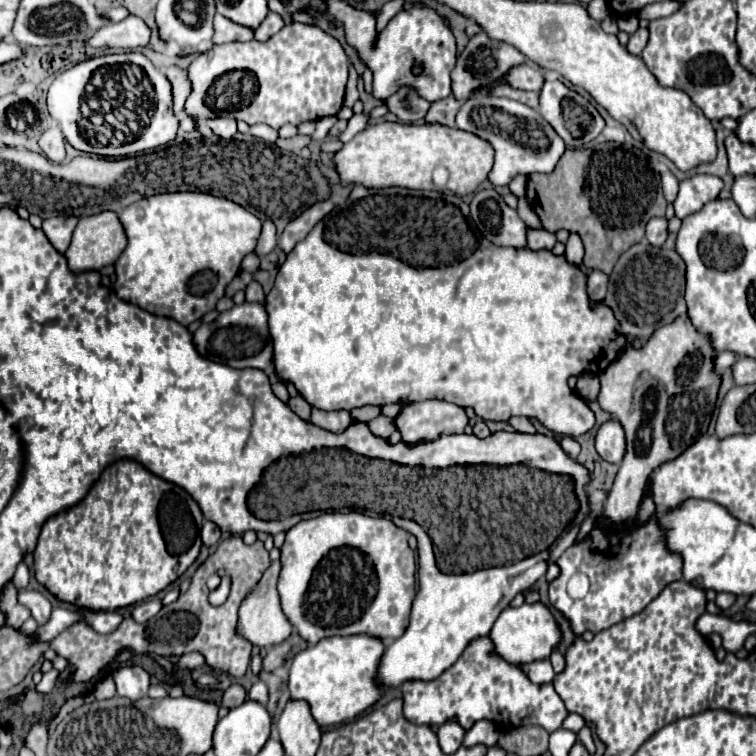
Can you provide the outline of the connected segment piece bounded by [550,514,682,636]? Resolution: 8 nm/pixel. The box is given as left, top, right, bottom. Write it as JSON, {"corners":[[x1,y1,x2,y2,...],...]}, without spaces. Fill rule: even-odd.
{"corners":[[656,514,646,524,634,526,634,532,620,536,604,536,600,522,580,542,572,544,560,558,560,576,550,582,550,602,570,622,572,630,582,636,586,630,598,634,634,614,640,614,658,594,672,582,682,580,682,556,672,552,666,544,666,532,660,526],[574,572,582,572,590,578,590,592,582,600,572,600,566,592,566,584]]}

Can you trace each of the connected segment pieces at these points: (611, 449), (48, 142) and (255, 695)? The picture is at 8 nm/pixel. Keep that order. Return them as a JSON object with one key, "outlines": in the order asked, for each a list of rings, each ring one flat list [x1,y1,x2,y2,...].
{"outlines":[[[608,420,598,428,596,434,596,452,606,460,620,464,626,452,624,444,624,428,618,420]],[[50,128,42,134,40,138,40,148,46,154,48,160,52,162,62,162,66,152,64,152,64,136,58,128]],[[256,682,250,692,248,692,248,698,250,700,256,700,260,704,266,704,268,702,268,686,264,682]]]}

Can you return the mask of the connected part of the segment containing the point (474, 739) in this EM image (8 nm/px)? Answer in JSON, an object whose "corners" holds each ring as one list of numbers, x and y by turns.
{"corners":[[478,720,464,738,464,746,474,746,474,744,486,744,492,746,498,740,498,728,490,720]]}

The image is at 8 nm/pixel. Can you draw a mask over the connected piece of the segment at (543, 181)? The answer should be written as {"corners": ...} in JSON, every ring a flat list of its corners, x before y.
{"corners":[[602,142,594,150,568,148,554,172,528,176,526,200,548,232,560,228,578,232,586,248,584,266,606,274,612,272,622,252,644,238,648,220,664,216,666,212,658,172,654,172,644,158,612,142]]}

